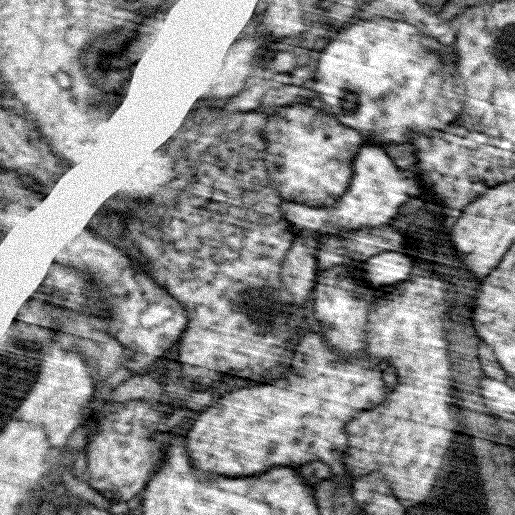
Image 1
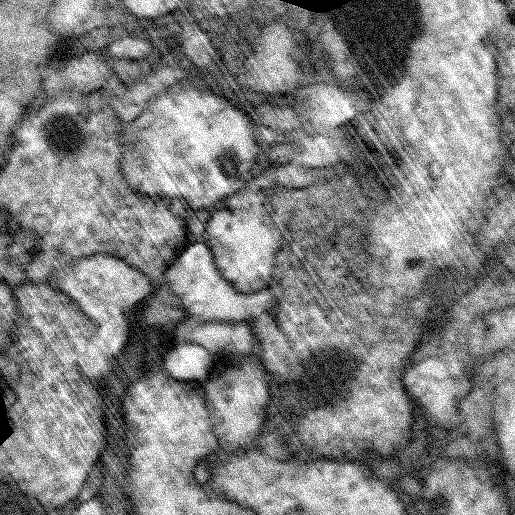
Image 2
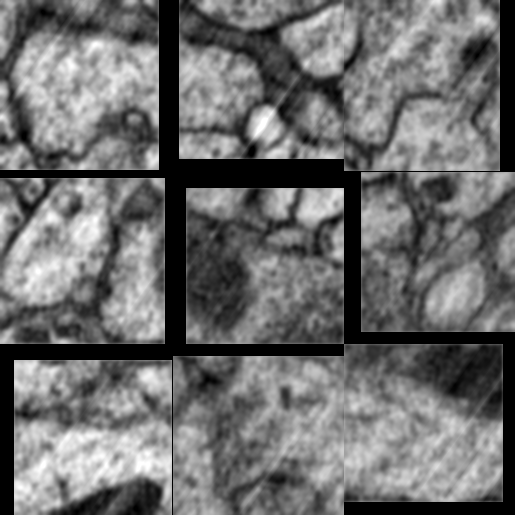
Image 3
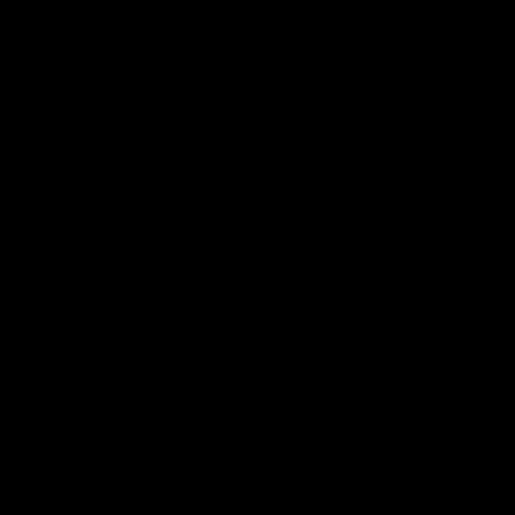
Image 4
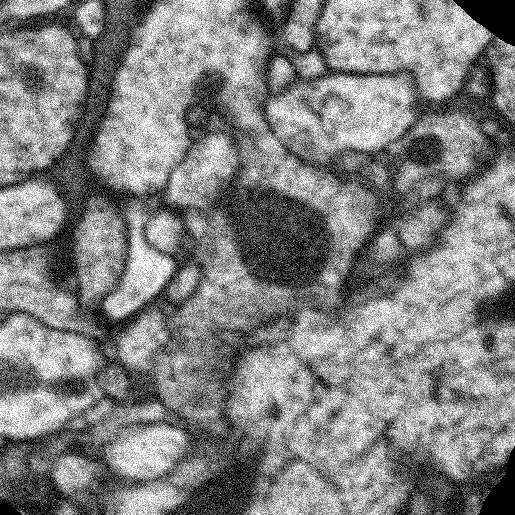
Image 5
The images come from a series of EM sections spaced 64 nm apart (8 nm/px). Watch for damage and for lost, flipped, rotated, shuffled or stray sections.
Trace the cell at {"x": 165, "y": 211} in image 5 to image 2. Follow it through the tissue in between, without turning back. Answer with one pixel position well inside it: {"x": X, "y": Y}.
{"x": 223, "y": 339}

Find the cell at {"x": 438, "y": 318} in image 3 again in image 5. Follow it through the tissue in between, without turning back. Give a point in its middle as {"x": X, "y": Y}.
{"x": 140, "y": 451}

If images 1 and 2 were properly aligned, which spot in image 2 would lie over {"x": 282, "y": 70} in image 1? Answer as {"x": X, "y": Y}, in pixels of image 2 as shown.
{"x": 291, "y": 127}

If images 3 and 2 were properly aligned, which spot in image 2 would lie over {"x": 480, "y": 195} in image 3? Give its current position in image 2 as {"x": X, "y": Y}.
{"x": 220, "y": 118}

